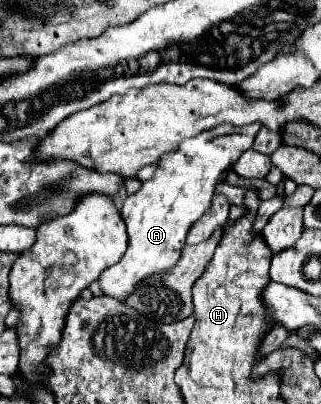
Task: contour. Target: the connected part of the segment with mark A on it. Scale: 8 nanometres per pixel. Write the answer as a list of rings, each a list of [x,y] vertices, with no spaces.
[[[220,124],[194,138],[186,138],[174,152],[158,158],[156,172],[150,180],[142,182],[142,188],[128,196],[122,204],[122,218],[128,232],[128,248],[122,258],[100,276],[100,288],[106,296],[124,300],[134,286],[146,276],[174,268],[180,250],[186,242],[186,234],[192,224],[210,208],[220,174],[248,150],[262,124],[230,126]]]

